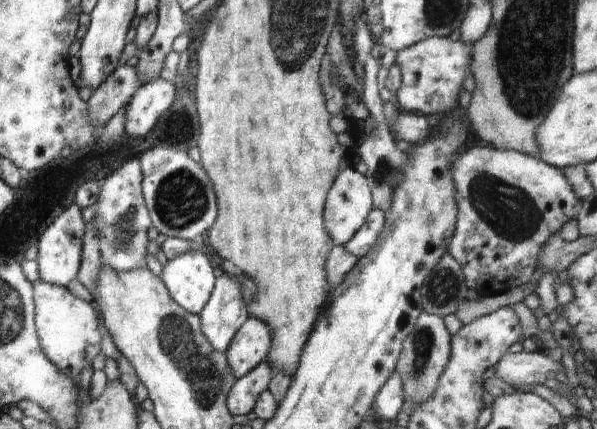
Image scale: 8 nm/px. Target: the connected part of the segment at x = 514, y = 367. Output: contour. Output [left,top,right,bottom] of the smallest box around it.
[494,351,563,384]

